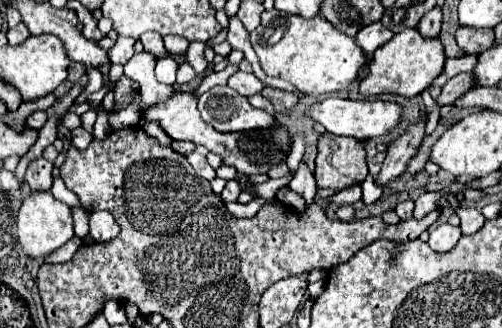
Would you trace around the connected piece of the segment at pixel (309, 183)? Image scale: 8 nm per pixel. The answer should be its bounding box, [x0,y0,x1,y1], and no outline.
[289,161,317,215]

